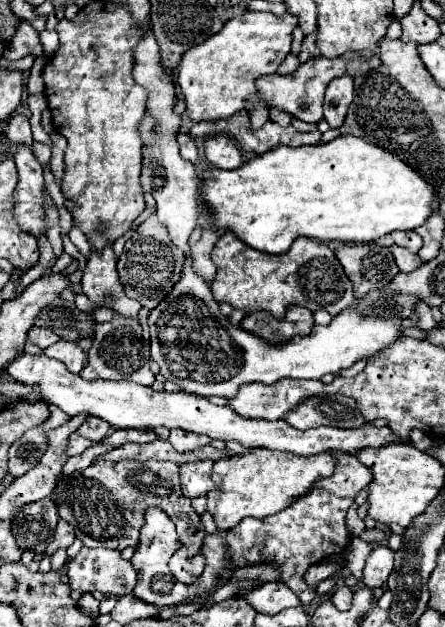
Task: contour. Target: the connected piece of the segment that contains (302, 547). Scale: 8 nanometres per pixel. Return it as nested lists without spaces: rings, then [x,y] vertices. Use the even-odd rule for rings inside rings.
[[[336,453],[338,467],[332,477],[320,479],[310,493],[296,499],[286,509],[264,517],[254,519],[246,517],[236,527],[226,531],[226,543],[230,547],[230,561],[232,569],[246,567],[246,565],[260,565],[272,563],[282,569],[282,579],[302,603],[310,603],[316,597],[316,591],[310,589],[302,575],[314,563],[324,561],[328,555],[336,555],[346,551],[350,543],[350,533],[346,529],[346,511],[354,503],[356,495],[370,483],[372,475],[370,469],[364,467],[354,455]]]

